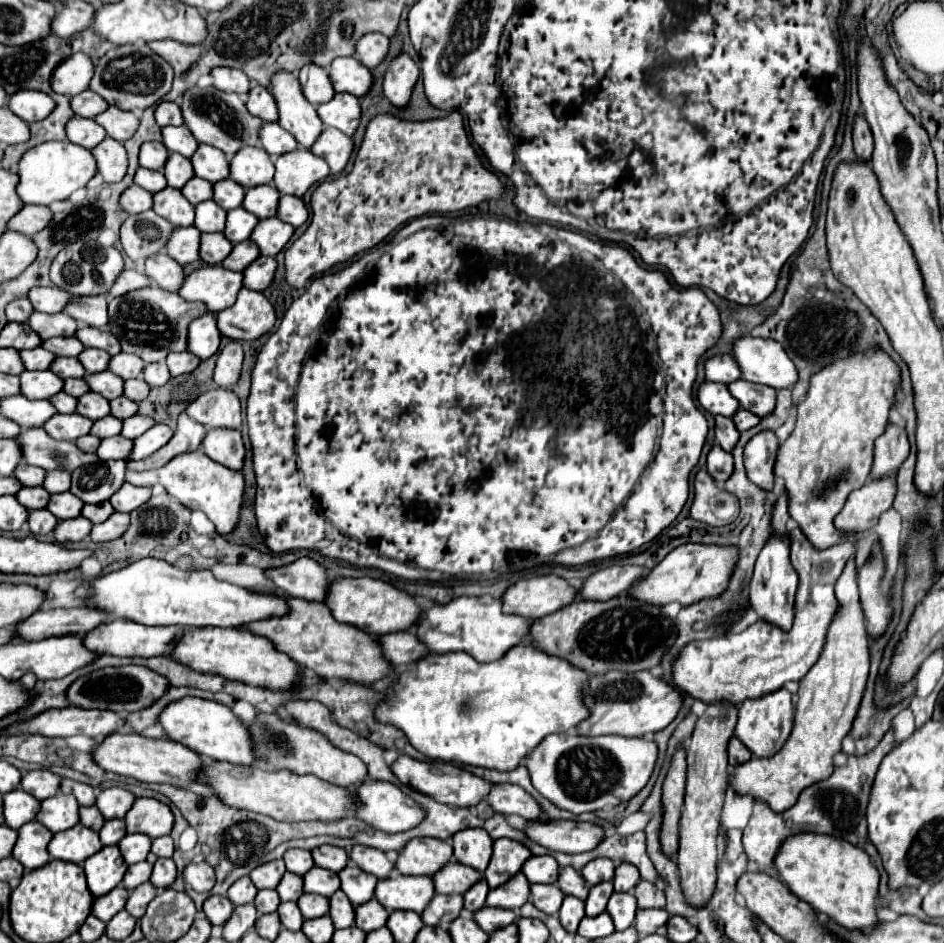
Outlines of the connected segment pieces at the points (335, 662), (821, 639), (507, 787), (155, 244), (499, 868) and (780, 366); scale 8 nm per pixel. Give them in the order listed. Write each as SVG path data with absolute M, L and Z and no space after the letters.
M286 597L286 601L290 601L290 617L268 617L266 621L242 625L242 629L266 637L280 653L286 653L296 663L310 667L324 679L352 679L360 683L374 683L388 673L390 663L382 657L372 635L354 625L338 623L324 603L294 597Z
M794 527L790 529L790 539L792 565L800 575L792 629L782 633L778 625L770 625L768 621L756 621L742 633L730 631L722 637L712 637L710 641L690 641L690 645L684 645L676 661L672 663L672 681L680 691L704 703L742 703L744 699L756 699L764 697L766 693L778 691L788 681L800 681L818 661L820 651L826 643L830 621L840 607L834 595L834 585L840 573L850 557L856 561L856 571L860 571L872 557L874 545L880 543L880 537L878 533L866 533L842 541L840 545L832 545L828 549L816 549L802 533L802 529Z
M494 783L486 799L496 813L504 813L504 815L516 813L526 821L536 821L542 817L542 809L534 801L534 797L528 795L522 787L512 783Z
M154 211L128 215L120 227L120 243L132 261L146 259L154 253L164 251L172 229L174 227Z
M512 839L494 841L492 859L490 859L488 869L484 871L484 877L490 885L490 889L500 887L510 877L514 877L530 855L532 853L518 841L512 841Z
M738 337L732 343L732 357L742 369L742 379L774 389L792 389L798 379L796 367L778 345L762 337Z

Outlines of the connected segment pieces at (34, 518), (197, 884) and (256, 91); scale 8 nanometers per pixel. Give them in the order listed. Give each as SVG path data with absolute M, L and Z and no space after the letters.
M48 509L30 511L28 525L30 525L30 531L34 535L46 535L46 533L50 533L56 527L56 523L58 523L58 519Z
M206 861L188 863L186 869L184 869L184 881L194 891L210 891L214 887L214 883L216 883L214 869Z
M266 87L250 89L248 99L246 99L246 107L252 115L260 117L262 121L276 121L276 117L278 117L276 101L274 101L272 93Z

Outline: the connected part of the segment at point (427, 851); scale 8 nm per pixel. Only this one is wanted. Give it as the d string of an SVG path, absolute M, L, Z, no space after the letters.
M416 837L400 849L396 869L402 875L434 875L450 861L450 857L450 841L434 841L434 837Z

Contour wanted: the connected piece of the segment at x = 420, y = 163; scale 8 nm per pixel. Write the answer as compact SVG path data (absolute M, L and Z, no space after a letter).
M458 111L430 121L408 121L392 113L376 115L366 127L352 171L346 177L322 181L314 189L312 221L284 253L286 283L300 289L314 275L370 251L410 219L476 207L486 199L500 199L504 191L506 185L484 167L470 145Z

